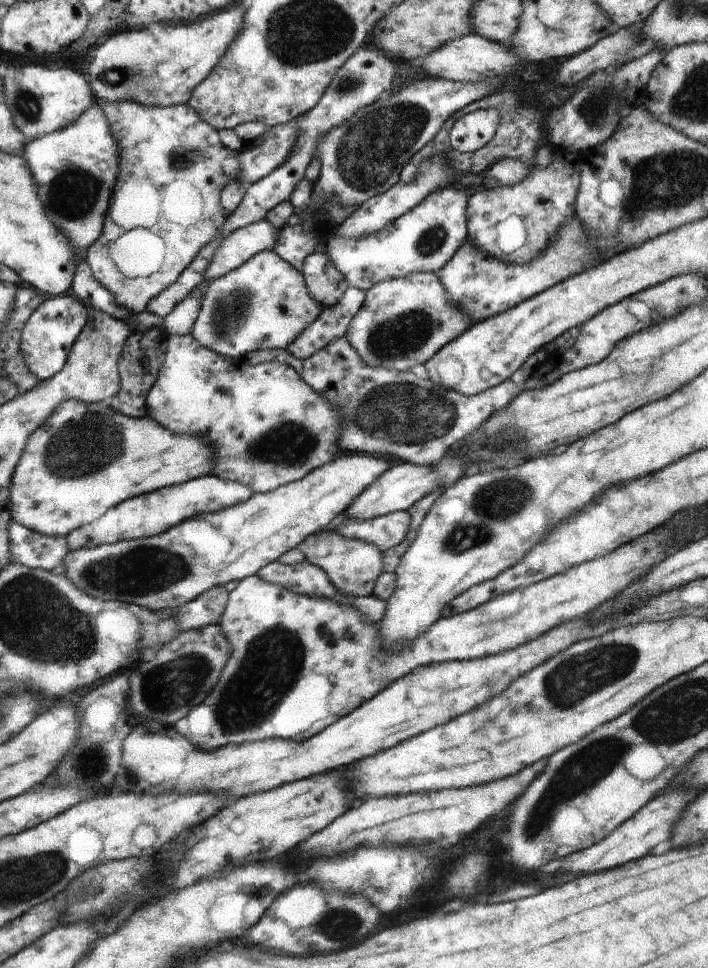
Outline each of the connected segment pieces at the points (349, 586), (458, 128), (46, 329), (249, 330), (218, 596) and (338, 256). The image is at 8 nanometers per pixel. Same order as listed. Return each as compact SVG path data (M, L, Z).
M318 531L307 536L305 560L320 567L339 590L342 597L372 597L375 595L378 575L383 571L382 553L373 544L347 539L337 532Z
M480 109L458 119L449 132L451 147L468 154L480 150L494 136L500 114L498 109Z
M71 292L66 295L53 296L40 303L31 317L26 321L21 332L21 349L26 366L40 381L58 374L69 360L69 352L77 342L78 335L89 322L89 309Z
M274 251L255 254L238 268L221 277L210 279L203 290L198 316L189 332L203 347L209 348L228 359L243 359L250 351L285 349L320 314L321 306L309 293L302 272L282 260Z
M223 586L212 587L189 603L176 608L179 612L179 632L219 624L229 599L229 592Z
M444 187L428 195L417 207L368 236L344 238L336 236L338 226L330 220L317 221L315 252L328 255L330 262L344 276L350 287L366 292L380 281L397 279L413 273L435 273L456 254L468 240L467 202L469 190Z

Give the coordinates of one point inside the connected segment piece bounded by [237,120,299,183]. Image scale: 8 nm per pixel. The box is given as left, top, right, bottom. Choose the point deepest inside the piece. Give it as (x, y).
(262, 157)

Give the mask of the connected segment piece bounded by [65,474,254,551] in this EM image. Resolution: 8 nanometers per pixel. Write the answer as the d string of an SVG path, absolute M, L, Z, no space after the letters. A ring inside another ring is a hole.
M212 474L199 476L178 486L164 487L117 504L116 507L106 511L94 524L87 524L66 535L67 548L70 551L78 551L89 546L97 547L104 543L133 541L162 534L165 530L189 518L215 513L229 506L242 504L253 494L250 487L239 482L224 480Z

